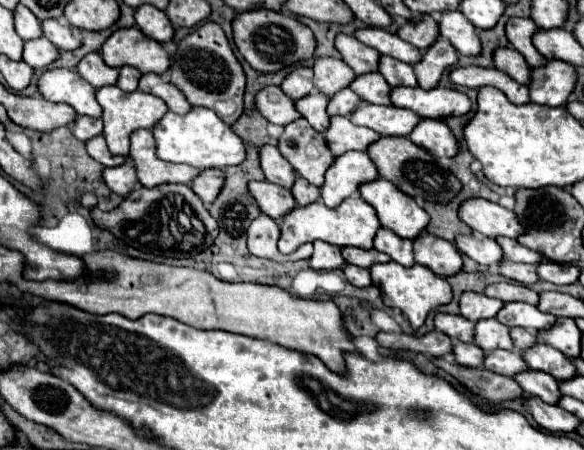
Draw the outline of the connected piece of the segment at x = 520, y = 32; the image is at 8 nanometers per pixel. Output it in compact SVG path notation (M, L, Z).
M510 18L506 22L506 36L510 46L518 50L530 66L540 66L546 64L546 58L542 58L542 54L538 54L538 50L532 44L534 30L538 30L538 26L534 26L530 18Z

